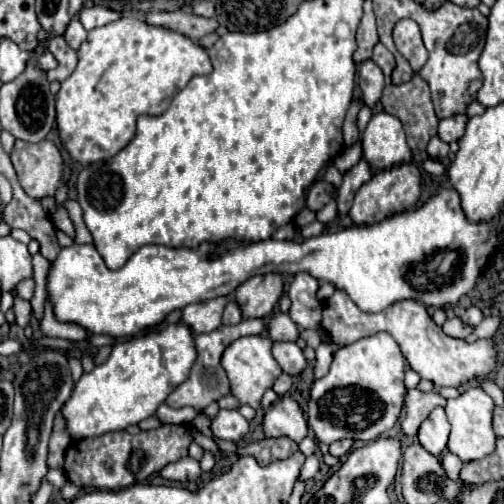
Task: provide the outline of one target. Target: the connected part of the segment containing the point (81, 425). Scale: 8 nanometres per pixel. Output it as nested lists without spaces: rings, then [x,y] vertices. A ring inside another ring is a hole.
[[[180,323],[168,325],[160,333],[140,335],[130,341],[122,341],[122,343],[114,345],[110,357],[104,363],[96,365],[90,373],[84,373],[80,377],[80,381],[74,385],[70,399],[60,409],[60,415],[66,421],[66,431],[68,431],[70,439],[80,441],[80,439],[88,439],[88,437],[100,437],[100,435],[106,435],[112,431],[122,431],[130,425],[140,423],[142,419],[148,419],[150,415],[154,415],[156,407],[160,403],[164,403],[164,399],[188,377],[194,361],[196,361],[196,349],[194,349],[192,333],[186,325],[180,325]]]

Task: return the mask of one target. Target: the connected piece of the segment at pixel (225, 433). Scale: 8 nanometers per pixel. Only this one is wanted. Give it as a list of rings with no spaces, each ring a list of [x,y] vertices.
[[[220,409],[212,419],[212,433],[224,441],[238,441],[248,433],[248,421],[238,411]]]

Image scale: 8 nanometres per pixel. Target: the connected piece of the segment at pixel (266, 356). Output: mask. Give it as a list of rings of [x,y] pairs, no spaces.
[[[252,335],[252,337],[240,337],[232,345],[226,347],[222,355],[222,367],[226,369],[226,375],[230,379],[230,391],[240,401],[254,409],[260,407],[260,399],[268,387],[274,385],[278,375],[282,373],[280,365],[270,353],[272,341],[266,335]]]

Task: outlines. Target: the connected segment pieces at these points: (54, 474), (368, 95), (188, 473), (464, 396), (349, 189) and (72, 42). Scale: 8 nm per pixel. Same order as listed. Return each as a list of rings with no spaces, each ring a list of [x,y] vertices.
[[[49,469],[44,479],[57,489],[62,488],[67,482],[67,477],[63,469]]]
[[[364,61],[360,65],[360,77],[358,77],[358,83],[360,83],[360,89],[362,89],[362,99],[364,99],[364,105],[370,105],[374,107],[382,95],[382,89],[384,89],[384,75],[382,75],[382,69],[372,61]]]
[[[188,455],[166,465],[160,475],[170,481],[196,481],[200,477],[200,463]]]
[[[468,387],[456,399],[448,399],[446,415],[452,425],[448,449],[456,453],[462,461],[482,459],[496,449],[496,435],[492,431],[492,411],[494,411],[494,401],[480,387]]]
[[[360,159],[358,165],[354,165],[350,171],[344,173],[344,181],[338,189],[338,213],[340,217],[344,217],[348,213],[348,209],[352,207],[352,199],[354,193],[372,177],[370,165],[366,159]]]
[[[70,21],[70,25],[64,31],[64,39],[72,49],[78,49],[80,43],[86,39],[86,29],[82,27],[80,21]]]

